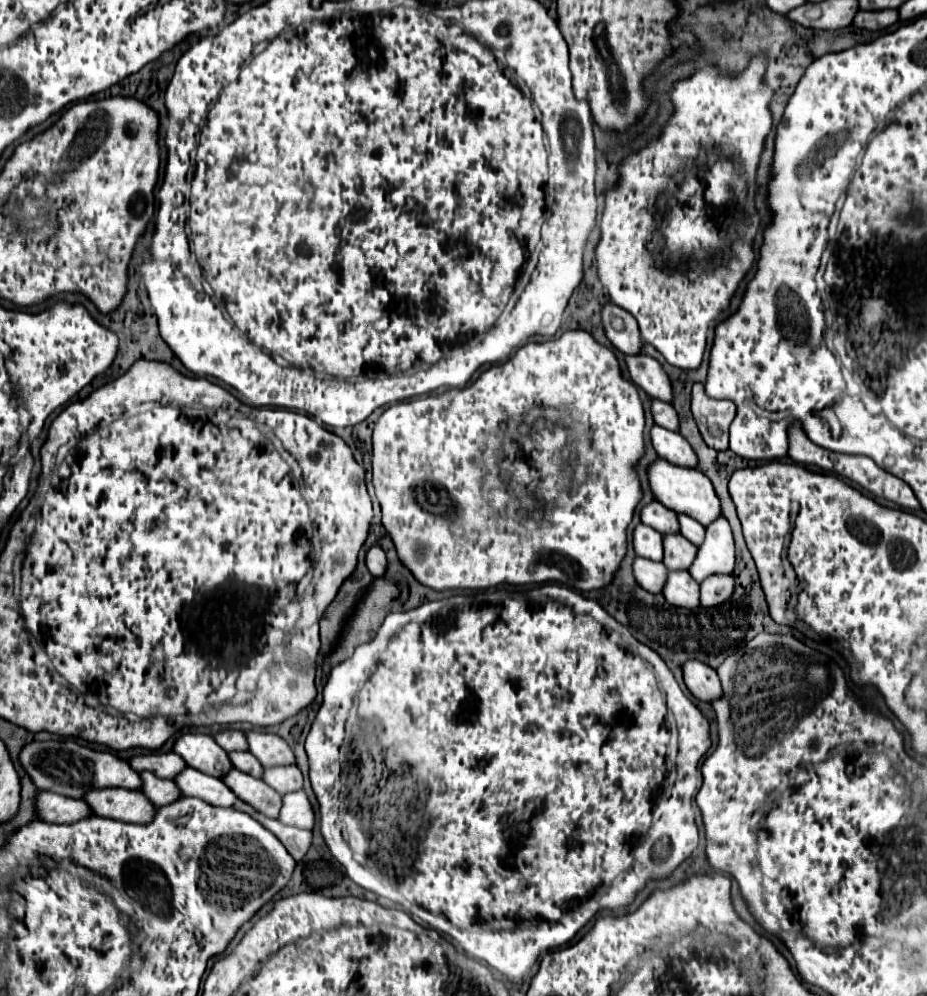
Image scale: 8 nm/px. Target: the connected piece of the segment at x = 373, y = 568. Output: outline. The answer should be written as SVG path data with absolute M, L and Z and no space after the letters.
M373 545L367 549L367 555L365 555L365 563L367 563L367 569L371 571L373 577L381 577L385 573L385 567L387 567L387 559L385 559L385 553L379 545Z

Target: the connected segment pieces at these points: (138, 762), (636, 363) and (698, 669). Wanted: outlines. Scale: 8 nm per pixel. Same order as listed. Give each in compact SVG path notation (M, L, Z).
M149 753L135 755L129 759L129 765L135 771L151 771L161 779L173 779L177 773L185 769L185 761L175 753Z
M625 355L625 365L631 381L649 397L671 403L671 383L659 361L649 355Z
M689 659L683 663L683 679L687 689L701 701L713 701L719 697L719 677L715 669L705 665L703 661Z

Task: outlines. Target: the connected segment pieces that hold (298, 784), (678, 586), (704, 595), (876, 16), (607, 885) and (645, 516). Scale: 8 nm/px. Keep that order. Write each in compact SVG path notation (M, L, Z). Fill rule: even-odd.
M281 765L281 767L269 767L263 769L263 777L261 777L267 785L271 785L275 791L289 793L289 791L297 791L303 787L303 775L295 765Z
M667 571L663 595L675 607L693 609L699 605L699 583L689 571Z
M709 575L701 583L701 605L713 607L729 599L733 593L733 577L731 575Z
M883 9L883 11L857 11L853 25L869 31L885 29L897 21L897 9Z
M549 583L549 585L527 589L527 591L507 591L507 589L475 591L471 595L457 595L457 597L449 597L449 599L429 601L429 603L423 603L421 607L417 607L413 611L389 613L371 641L359 645L349 659L341 661L339 665L335 665L331 669L331 675L329 675L327 685L323 689L323 703L317 711L317 717L311 725L311 731L309 731L307 741L305 741L305 751L307 751L307 757L309 757L309 779L311 779L311 787L317 795L319 811L321 811L321 835L325 839L325 845L327 845L329 853L345 867L347 877L353 883L357 883L359 887L363 887L367 891L373 891L381 897L387 897L393 903L403 905L403 909L413 913L413 915L417 911L417 917L423 917L425 921L429 921L431 927L441 931L441 935L447 935L453 941L457 941L459 947L469 957L473 957L477 961L485 961L489 967L497 969L507 979L521 979L533 967L533 963L537 961L539 955L543 955L547 951L553 951L553 949L559 949L565 943L569 943L575 937L575 933L581 927L585 927L601 909L613 911L613 909L619 909L619 907L629 907L635 901L635 897L647 887L647 883L669 879L673 869L677 865L681 865L693 853L693 849L699 843L697 825L695 825L695 817L693 817L695 815L693 813L693 801L698 792L699 768L697 763L709 747L711 747L711 739L709 739L707 719L685 697L685 693L681 691L681 687L675 681L673 673L665 665L665 661L653 649L639 643L629 633L629 629L623 627L621 623L617 623L597 601L587 599L581 593L577 593L577 591L573 591L565 585L557 585L557 583ZM674 728L677 729L678 733L678 751L674 765L670 766L667 747L671 743L670 731Z
M653 501L641 509L641 521L661 535L667 533L679 533L679 523L677 523L677 513L671 509L663 507L659 501Z

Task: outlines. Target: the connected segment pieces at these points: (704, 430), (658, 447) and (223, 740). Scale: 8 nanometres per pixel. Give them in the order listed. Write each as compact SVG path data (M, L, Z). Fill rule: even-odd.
M701 383L693 385L691 391L691 413L701 431L703 441L715 451L725 451L729 445L729 425L735 417L733 401L715 401L705 395Z
M653 425L651 427L651 443L653 443L653 449L657 451L659 457L663 457L675 465L683 465L683 467L697 465L697 457L693 453L691 445L685 443L685 439L675 431Z
M239 729L217 731L217 733L213 733L213 739L225 751L247 751L247 739L245 739L245 735Z

